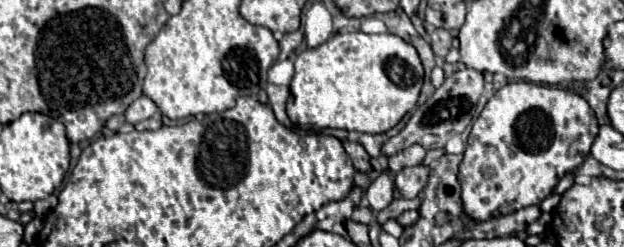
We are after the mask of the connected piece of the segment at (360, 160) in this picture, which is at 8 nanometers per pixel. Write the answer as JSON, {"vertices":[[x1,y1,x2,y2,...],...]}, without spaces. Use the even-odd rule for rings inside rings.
{"vertices":[[344,140,344,150,348,152,354,168,358,168,360,172,368,172,368,170,370,170,370,162,368,162,370,156,366,156,366,150,364,150,358,142,354,142,354,140]]}

